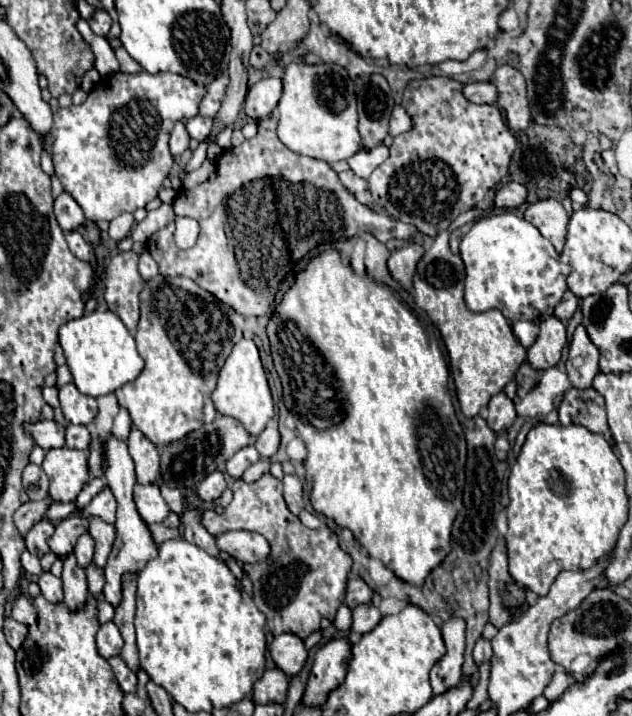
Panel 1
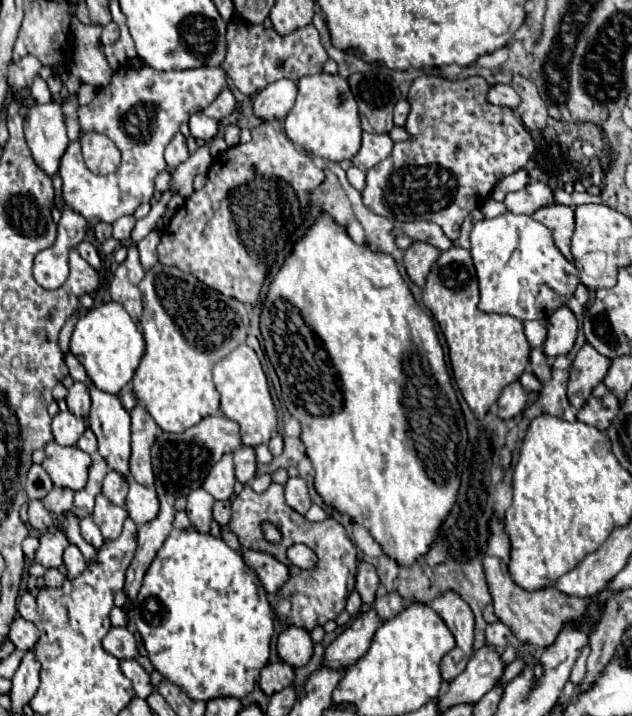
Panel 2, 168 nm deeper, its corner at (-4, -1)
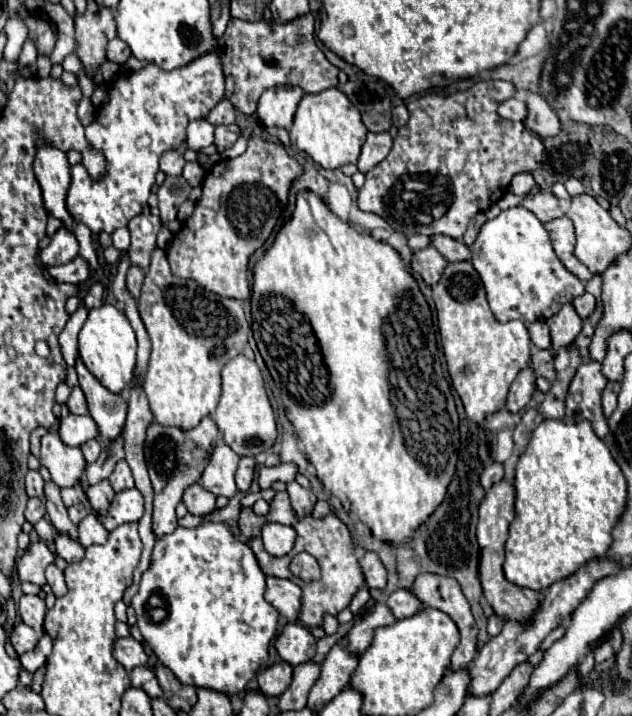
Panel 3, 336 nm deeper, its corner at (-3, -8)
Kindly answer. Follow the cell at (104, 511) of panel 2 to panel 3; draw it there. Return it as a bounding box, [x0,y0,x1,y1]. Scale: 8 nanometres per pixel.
[85,479,115,513]

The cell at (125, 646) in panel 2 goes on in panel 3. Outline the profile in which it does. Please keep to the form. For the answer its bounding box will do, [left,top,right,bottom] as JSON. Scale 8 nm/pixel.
[113,637,147,671]

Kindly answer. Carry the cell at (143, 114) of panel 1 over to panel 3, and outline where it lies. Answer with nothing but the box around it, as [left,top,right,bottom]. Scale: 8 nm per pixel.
[67,51,225,233]

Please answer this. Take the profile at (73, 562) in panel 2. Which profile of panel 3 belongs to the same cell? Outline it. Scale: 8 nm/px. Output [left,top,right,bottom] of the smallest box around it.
[55,533,85,561]

